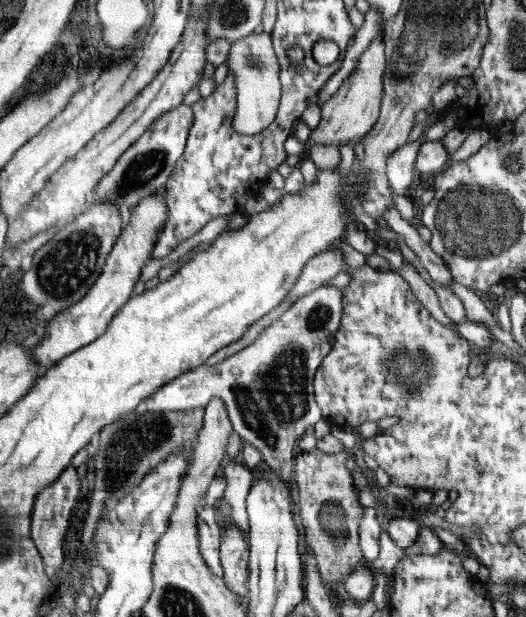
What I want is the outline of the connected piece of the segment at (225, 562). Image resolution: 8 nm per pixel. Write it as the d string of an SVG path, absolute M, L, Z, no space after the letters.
M221 497L214 504L213 509L220 512L225 520L226 527L220 529L220 560L224 570L224 582L231 591L245 599L250 594L249 589L249 558L250 549L244 539L242 530L236 525L232 517L232 506L225 497Z

